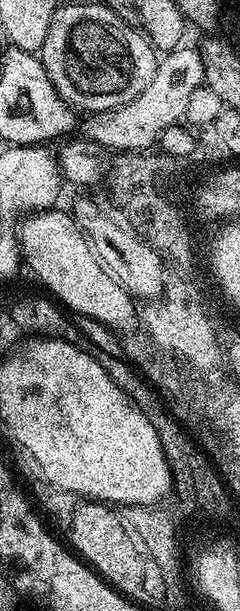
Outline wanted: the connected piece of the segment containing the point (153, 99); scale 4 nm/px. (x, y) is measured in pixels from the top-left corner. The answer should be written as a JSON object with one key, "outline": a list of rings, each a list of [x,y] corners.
{"outline":[[[181,46],[172,52],[165,53],[157,61],[153,81],[133,102],[112,111],[87,115],[78,126],[79,131],[82,130],[81,137],[98,142],[109,151],[121,152],[150,146],[156,133],[179,123],[184,117],[191,93],[203,87],[205,83],[202,53],[195,47],[194,49],[188,47]]]}

